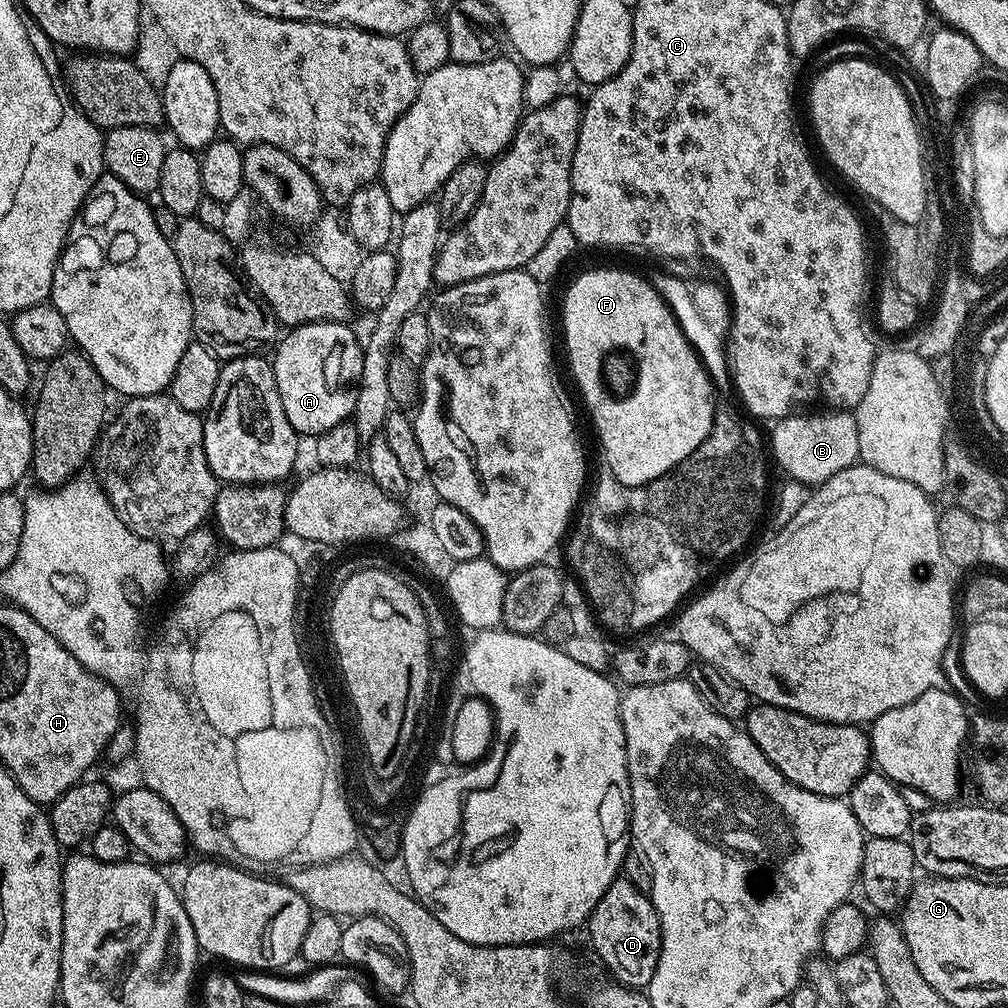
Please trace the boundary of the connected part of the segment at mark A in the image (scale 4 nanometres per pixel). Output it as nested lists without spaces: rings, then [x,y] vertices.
[[[344,322],[302,324],[275,345],[276,360],[271,361],[274,378],[278,382],[282,410],[286,410],[286,418],[290,418],[290,426],[294,426],[297,434],[317,437],[345,423],[355,413],[356,389],[364,369],[364,348],[348,326]]]

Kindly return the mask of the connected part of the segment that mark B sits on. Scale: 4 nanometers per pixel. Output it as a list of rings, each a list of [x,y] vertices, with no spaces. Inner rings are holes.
[[[823,410],[817,416],[793,414],[775,421],[770,440],[770,456],[785,472],[788,480],[819,486],[834,474],[852,467],[860,460],[858,426],[855,415],[848,410]]]

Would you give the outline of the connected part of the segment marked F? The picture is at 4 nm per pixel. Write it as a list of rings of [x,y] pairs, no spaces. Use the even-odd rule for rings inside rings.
[[[596,268],[593,272],[582,273],[564,296],[564,344],[568,347],[568,364],[572,367],[572,376],[580,387],[580,396],[588,407],[588,416],[596,427],[596,436],[604,447],[603,463],[618,482],[626,486],[650,483],[654,478],[669,472],[674,465],[681,464],[710,434],[712,422],[716,418],[718,396],[712,393],[712,380],[704,369],[707,368],[705,361],[701,360],[691,342],[684,337],[676,316],[644,276],[635,276],[620,268]]]

